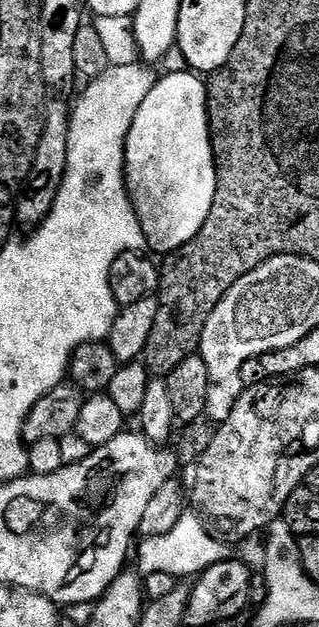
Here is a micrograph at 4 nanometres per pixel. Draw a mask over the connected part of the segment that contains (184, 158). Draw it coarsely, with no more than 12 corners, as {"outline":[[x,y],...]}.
{"outline":[[160,80],[129,131],[146,248],[175,255],[217,195],[209,89]]}

